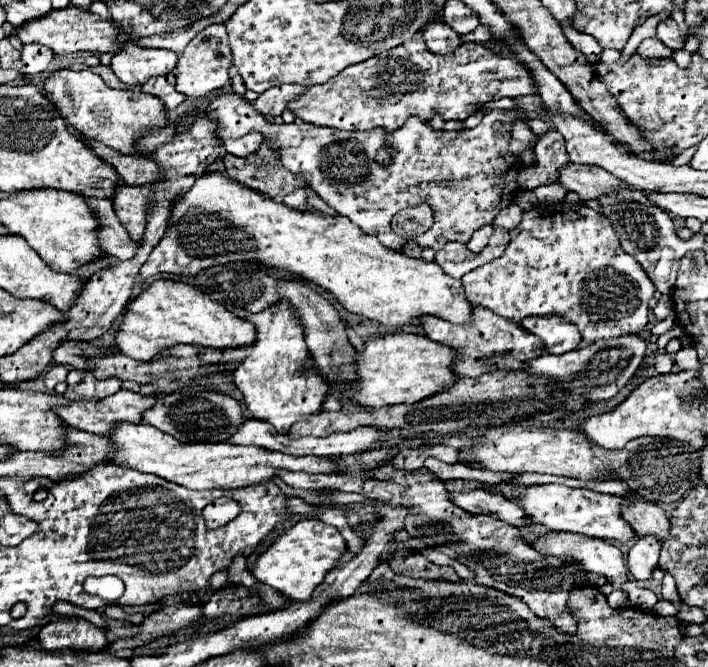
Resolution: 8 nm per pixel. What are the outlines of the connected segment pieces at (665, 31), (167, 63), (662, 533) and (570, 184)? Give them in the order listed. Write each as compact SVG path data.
M668 18L668 20L664 20L664 22L658 24L656 38L662 40L662 42L664 42L668 48L672 48L672 50L682 50L682 48L684 48L684 42L686 42L684 34L680 32L678 24L676 24L672 18Z
M126 42L122 52L112 58L112 72L128 86L142 86L154 76L168 74L178 62L178 54L170 50L140 48L136 42Z
M626 500L628 504L622 508L624 518L636 530L638 536L656 536L664 542L670 536L670 520L662 506L652 504L648 500Z
M568 164L566 168L562 168L558 184L562 184L570 192L576 192L582 198L582 202L608 196L616 188L630 188L614 174L598 166L584 166L584 164Z

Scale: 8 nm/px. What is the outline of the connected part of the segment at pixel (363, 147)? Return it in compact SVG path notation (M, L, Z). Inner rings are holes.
M220 92L212 98L202 98L196 102L196 110L200 112L198 116L212 116L218 120L218 136L220 140L226 138L240 138L242 134L248 134L252 130L260 132L268 142L272 142L282 158L282 166L294 172L296 176L306 178L308 186L326 202L330 204L338 214L350 218L356 226L360 226L366 234L376 236L384 246L392 250L402 250L404 246L404 236L398 236L390 228L392 216L408 206L418 206L418 204L428 204L434 212L434 224L425 233L407 238L407 241L413 240L422 248L432 248L435 251L440 250L446 242L462 242L466 244L472 234L486 226L492 224L496 214L510 206L518 192L516 176L522 170L522 162L518 156L514 156L508 148L512 140L512 126L516 120L530 120L530 116L524 110L512 108L512 110L492 110L488 112L482 122L472 128L472 130L454 130L454 132L434 132L428 124L422 120L408 118L406 124L396 130L396 132L386 132L380 128L368 130L368 132L358 132L358 138L354 140L344 140L342 142L342 130L326 128L326 126L314 126L314 124L270 124L262 114L254 110L254 106L230 92ZM494 122L500 122L502 126L496 130ZM386 138L392 140L392 150L394 158L390 166L380 166L376 162L376 152L384 146Z

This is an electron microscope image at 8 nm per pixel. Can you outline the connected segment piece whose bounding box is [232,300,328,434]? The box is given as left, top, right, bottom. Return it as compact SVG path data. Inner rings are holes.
M280 300L258 314L250 314L242 308L234 308L232 312L258 326L258 341L250 350L250 356L234 372L234 382L244 394L248 412L258 420L270 422L280 434L286 434L290 426L298 422L298 418L320 412L328 394L326 380L314 372L310 362L310 352L304 342L304 328L298 314L286 300Z

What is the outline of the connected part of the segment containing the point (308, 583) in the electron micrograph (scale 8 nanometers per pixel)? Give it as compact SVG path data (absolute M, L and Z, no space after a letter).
M302 520L276 536L276 540L258 556L252 574L262 584L278 590L282 596L292 598L294 602L306 602L346 550L348 544L334 526L328 526L320 520Z

